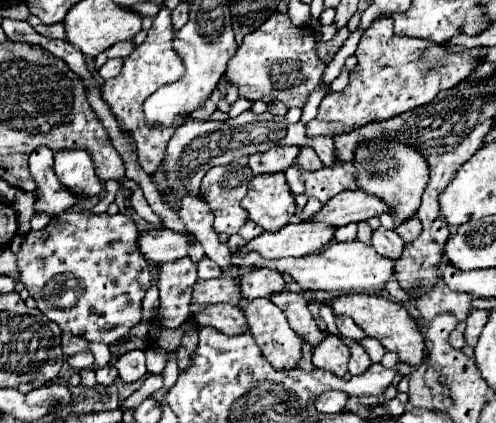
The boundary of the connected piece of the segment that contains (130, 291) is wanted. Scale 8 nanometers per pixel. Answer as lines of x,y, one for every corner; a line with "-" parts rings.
62,213
54,217
48,227
24,235
16,263
18,279
36,301
36,307
62,331
70,331
86,341
112,343
142,319
142,299
150,287
150,271
138,251
138,229
124,213

